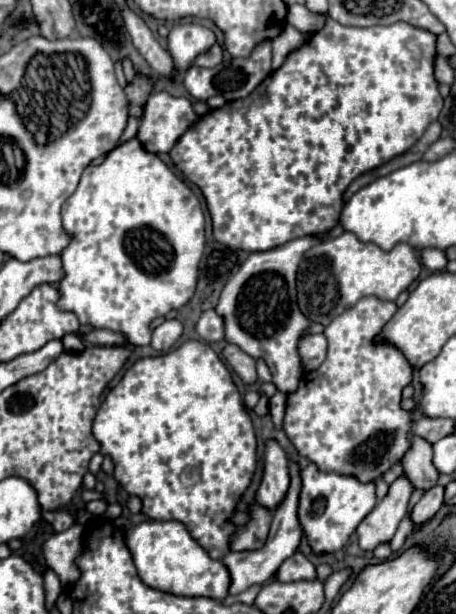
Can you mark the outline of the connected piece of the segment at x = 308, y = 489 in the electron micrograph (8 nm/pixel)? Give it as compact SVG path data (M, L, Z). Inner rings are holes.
M314 463L302 469L302 493L300 493L300 523L304 535L314 553L332 553L344 547L350 535L356 531L360 521L376 505L376 483L362 483L356 477L320 471Z

